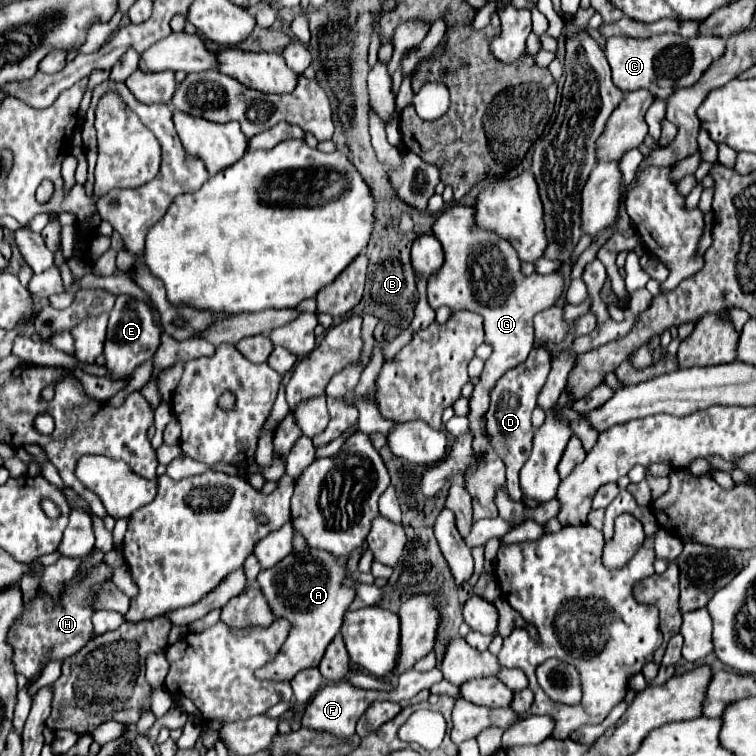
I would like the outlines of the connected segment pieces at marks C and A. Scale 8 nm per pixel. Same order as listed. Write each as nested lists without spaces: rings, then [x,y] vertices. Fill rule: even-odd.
[[[657,34],[657,36],[649,36],[645,40],[613,36],[613,38],[607,38],[603,52],[613,70],[613,82],[623,92],[647,88],[657,98],[669,98],[667,94],[671,94],[673,88],[693,86],[703,76],[703,72],[711,66],[711,62],[715,62],[723,56],[725,40],[711,38],[711,36],[679,38],[675,34]],[[665,82],[673,82],[673,84],[669,84],[669,88],[665,88],[667,86]]]
[[[309,548],[303,552],[291,552],[275,566],[257,574],[257,584],[267,598],[269,608],[279,608],[281,616],[291,622],[291,632],[271,662],[271,672],[259,672],[259,678],[291,680],[299,670],[317,666],[325,654],[327,644],[339,632],[345,612],[355,598],[355,590],[345,586],[345,564],[327,550]]]

